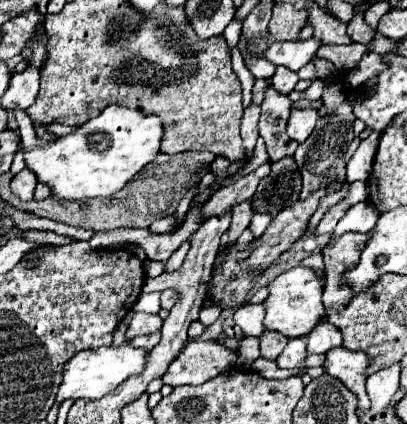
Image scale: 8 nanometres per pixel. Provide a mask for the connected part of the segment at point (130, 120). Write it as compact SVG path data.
M108 106L98 118L82 124L74 134L62 136L46 146L38 146L36 130L24 110L16 110L20 124L22 148L26 150L26 166L34 170L38 182L52 188L52 196L64 200L108 198L122 190L146 164L160 154L162 122L154 114L130 110L124 106Z

